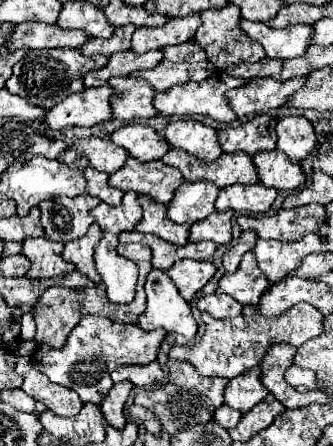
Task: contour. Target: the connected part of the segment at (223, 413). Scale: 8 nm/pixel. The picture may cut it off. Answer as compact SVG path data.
M222 404L222 406L216 410L214 418L216 418L216 422L222 422L222 426L226 426L226 430L230 430L230 428L234 428L234 426L240 422L242 412L238 412L238 410Z

